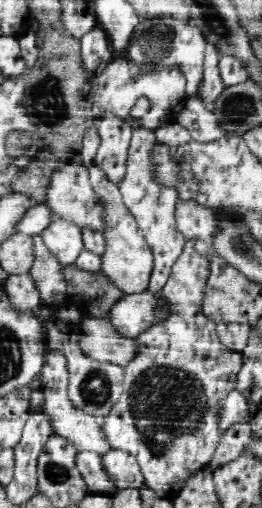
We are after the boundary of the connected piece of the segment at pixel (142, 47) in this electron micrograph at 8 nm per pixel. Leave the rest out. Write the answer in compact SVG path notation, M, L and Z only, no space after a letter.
M147 17L137 22L123 51L123 57L133 65L137 65L142 75L170 72L171 69L179 70L179 73L187 78L188 97L193 97L198 95L196 90L202 81L205 49L206 39L193 23L185 25L182 21L171 17Z

